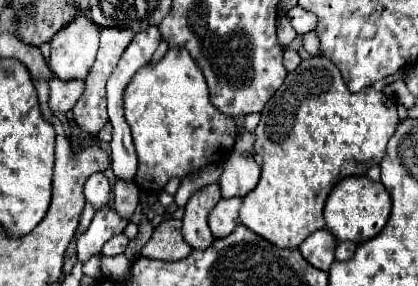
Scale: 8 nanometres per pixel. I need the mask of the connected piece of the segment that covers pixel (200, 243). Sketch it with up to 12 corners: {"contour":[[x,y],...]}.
{"contour":[[209,184],[189,198],[183,238],[205,250],[213,242],[207,214],[221,196]]}

